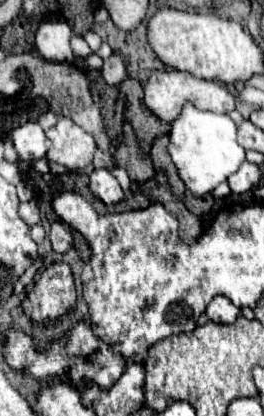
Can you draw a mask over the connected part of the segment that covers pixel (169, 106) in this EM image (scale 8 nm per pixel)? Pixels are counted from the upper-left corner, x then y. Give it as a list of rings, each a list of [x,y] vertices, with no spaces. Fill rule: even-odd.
[[[176,69],[154,71],[148,79],[148,83],[144,85],[144,103],[162,121],[172,123],[180,115],[180,109],[186,101],[194,103],[202,111],[214,111],[214,113],[230,113],[234,109],[234,103],[236,103],[234,95],[226,87],[222,87],[218,83],[206,83],[200,79],[194,79],[194,75],[182,73]]]

